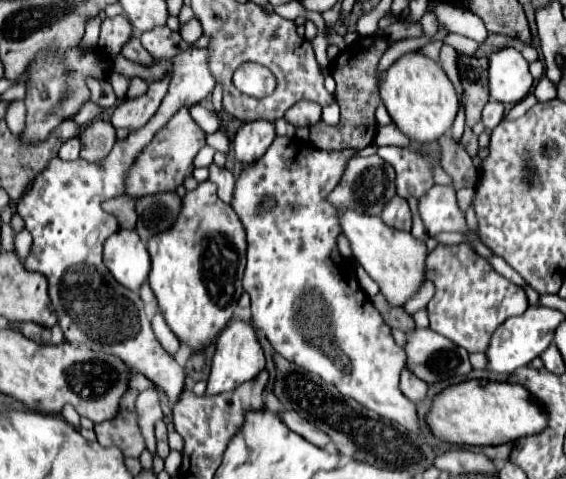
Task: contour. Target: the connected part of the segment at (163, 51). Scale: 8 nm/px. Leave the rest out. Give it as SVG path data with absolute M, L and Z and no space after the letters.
M156 26L152 30L142 32L140 36L144 48L152 54L152 58L164 58L170 60L180 52L180 48L204 48L210 42L210 37L202 35L195 43L186 44L180 36L180 32L172 32L168 26Z

